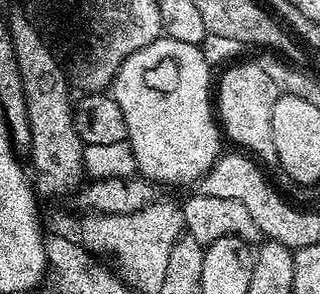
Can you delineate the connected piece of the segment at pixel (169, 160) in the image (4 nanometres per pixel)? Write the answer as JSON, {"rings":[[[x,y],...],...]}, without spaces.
{"rings":[[[162,38],[131,54],[113,79],[111,95],[115,102],[119,102],[119,110],[123,110],[123,118],[127,121],[127,143],[133,147],[137,172],[154,185],[196,185],[201,176],[211,170],[217,157],[222,155],[223,132],[215,119],[215,108],[211,103],[209,64],[201,51],[198,45]]]}

